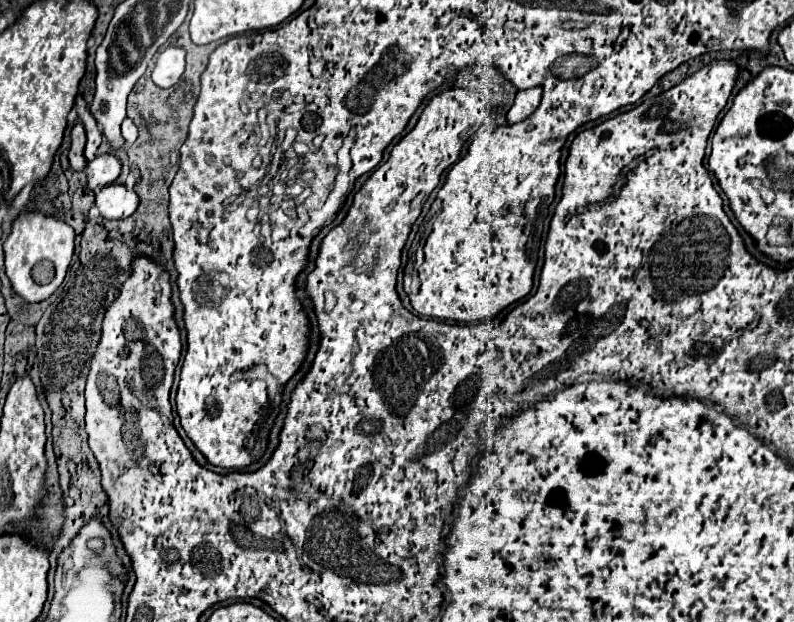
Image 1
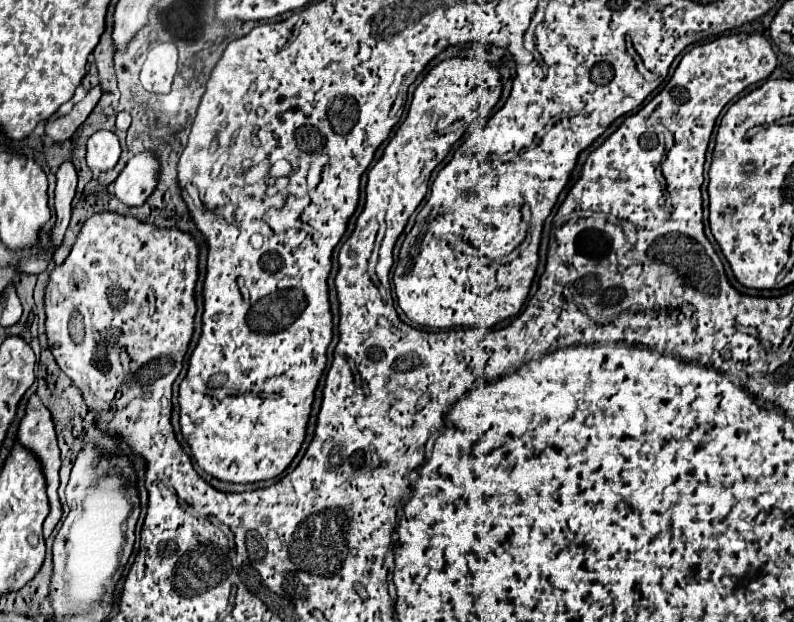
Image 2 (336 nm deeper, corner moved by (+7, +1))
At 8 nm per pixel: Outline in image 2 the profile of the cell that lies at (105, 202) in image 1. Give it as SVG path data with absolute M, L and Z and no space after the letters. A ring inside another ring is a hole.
M155 154L133 156L113 182L113 194L127 206L141 206L157 186L159 162Z

